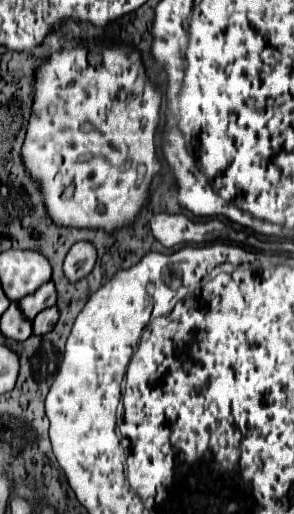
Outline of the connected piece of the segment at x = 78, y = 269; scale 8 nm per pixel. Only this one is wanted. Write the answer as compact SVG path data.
M78 242L70 248L66 260L64 260L64 276L70 284L80 282L86 278L96 264L96 250L90 242Z

